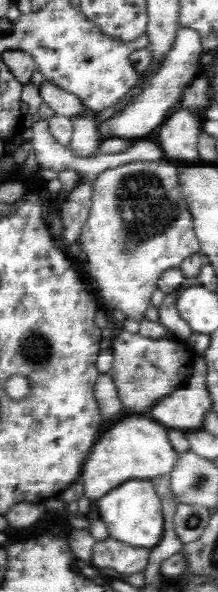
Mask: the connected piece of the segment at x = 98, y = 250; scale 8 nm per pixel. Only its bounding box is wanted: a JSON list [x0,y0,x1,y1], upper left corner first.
[79,162,201,320]

